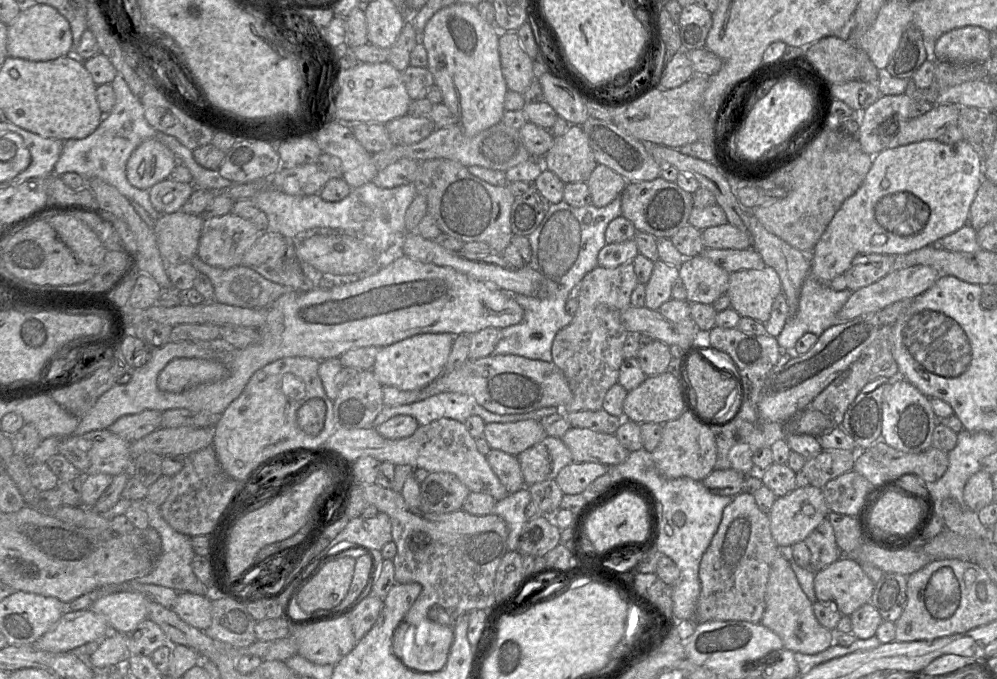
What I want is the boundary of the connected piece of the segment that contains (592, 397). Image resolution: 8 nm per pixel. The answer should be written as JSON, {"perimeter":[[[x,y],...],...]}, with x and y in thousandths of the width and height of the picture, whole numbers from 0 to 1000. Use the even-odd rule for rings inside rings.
{"perimeter":[[[627,386],[618,395],[599,392],[582,415],[577,436],[580,455],[574,474],[560,487],[554,507],[555,535],[565,548],[573,571],[575,586],[563,604],[565,607],[598,605],[604,602],[609,576],[620,564],[621,543],[626,530],[625,508],[630,487],[623,473],[623,462],[633,451],[633,433],[640,418],[635,386]]]}

